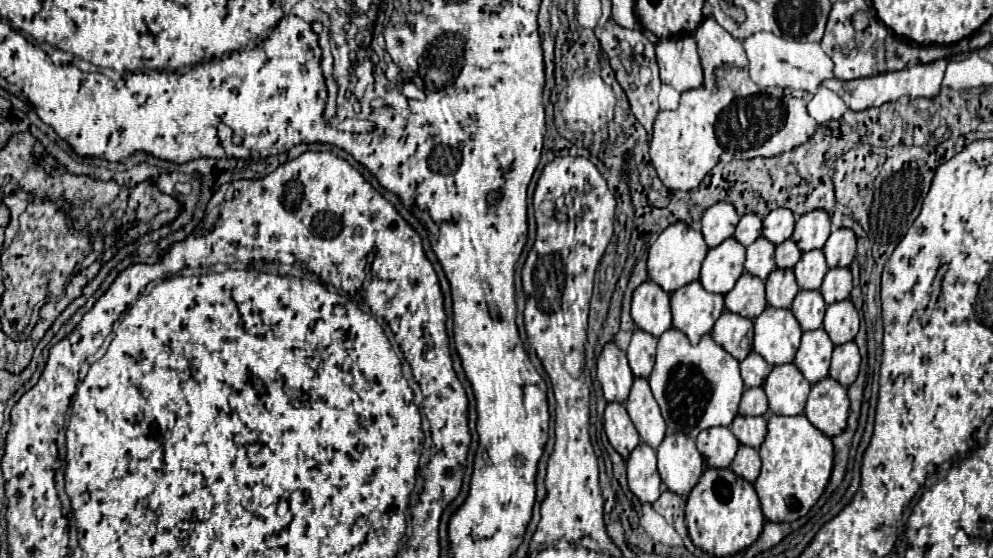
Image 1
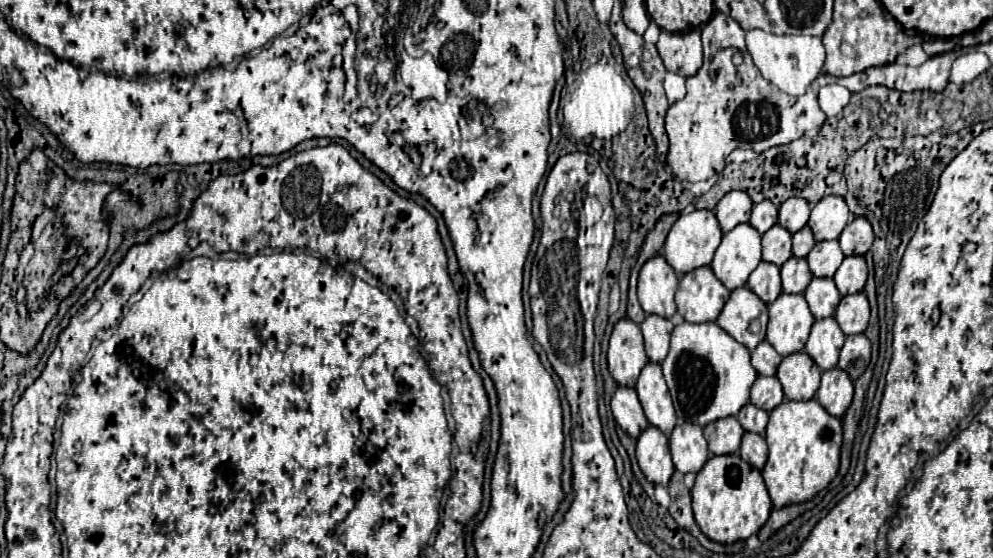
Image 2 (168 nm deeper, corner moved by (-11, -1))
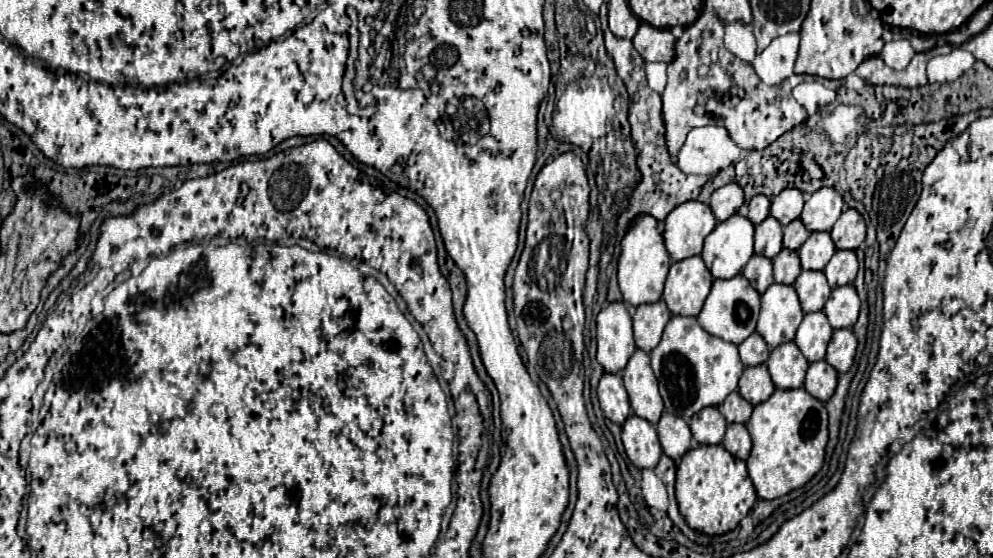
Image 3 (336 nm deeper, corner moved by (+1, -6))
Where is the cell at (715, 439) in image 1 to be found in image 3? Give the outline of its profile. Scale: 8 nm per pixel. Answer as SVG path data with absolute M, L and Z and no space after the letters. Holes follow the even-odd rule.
M708 406L700 410L700 414L692 416L690 430L700 444L720 444L726 432L726 422L718 408Z

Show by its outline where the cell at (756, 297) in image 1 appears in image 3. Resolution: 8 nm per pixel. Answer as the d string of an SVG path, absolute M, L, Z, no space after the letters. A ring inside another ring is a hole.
M754 254L748 264L744 266L742 274L750 280L750 284L760 292L764 294L766 288L774 282L774 276L772 276L772 260L770 258L764 258L760 254Z

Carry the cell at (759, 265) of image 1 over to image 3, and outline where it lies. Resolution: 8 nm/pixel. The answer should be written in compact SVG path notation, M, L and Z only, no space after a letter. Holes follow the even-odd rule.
M768 216L760 226L756 226L754 234L754 252L774 258L782 250L782 224L776 218Z

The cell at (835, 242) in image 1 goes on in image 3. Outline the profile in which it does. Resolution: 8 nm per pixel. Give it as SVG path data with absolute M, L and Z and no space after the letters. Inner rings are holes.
M848 208L842 212L834 228L830 230L836 248L840 250L856 250L866 238L866 224L858 210Z

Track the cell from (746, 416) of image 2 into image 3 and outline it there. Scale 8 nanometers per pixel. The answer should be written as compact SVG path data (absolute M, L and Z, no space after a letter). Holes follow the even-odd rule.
M738 392L728 394L728 398L718 408L728 422L742 422L744 424L744 422L748 422L748 418L752 414L752 404L746 402L744 398L740 398Z

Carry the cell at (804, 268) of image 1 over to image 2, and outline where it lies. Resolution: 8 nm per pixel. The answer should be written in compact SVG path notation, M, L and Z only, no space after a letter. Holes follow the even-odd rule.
M822 241L814 245L806 261L814 277L834 277L836 269L844 261L844 255L838 241Z

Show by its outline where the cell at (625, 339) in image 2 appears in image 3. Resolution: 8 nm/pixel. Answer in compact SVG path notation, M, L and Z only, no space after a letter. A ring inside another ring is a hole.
M610 302L596 318L598 362L606 372L620 372L636 350L632 318L624 302Z

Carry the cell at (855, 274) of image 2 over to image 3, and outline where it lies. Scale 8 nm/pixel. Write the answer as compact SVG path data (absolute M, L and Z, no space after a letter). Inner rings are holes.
M836 250L836 254L830 258L830 262L824 268L828 284L832 288L852 284L856 272L858 272L858 260L854 250Z

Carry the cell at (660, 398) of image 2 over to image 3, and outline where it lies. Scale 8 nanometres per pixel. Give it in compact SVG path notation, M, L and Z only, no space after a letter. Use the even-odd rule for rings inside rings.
M636 348L632 358L628 360L628 366L622 370L622 378L628 390L630 406L634 414L656 424L664 412L664 404L658 392L656 376L652 374L652 368L650 368L648 352Z

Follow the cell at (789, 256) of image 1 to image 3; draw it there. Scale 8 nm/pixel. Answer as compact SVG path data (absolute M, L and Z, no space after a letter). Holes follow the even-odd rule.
M796 218L788 226L784 226L784 246L788 250L798 250L808 240L808 236L810 236L810 232L800 222L800 218Z

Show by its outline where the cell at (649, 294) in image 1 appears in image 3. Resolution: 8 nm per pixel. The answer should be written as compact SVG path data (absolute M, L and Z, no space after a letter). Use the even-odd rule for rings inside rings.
M650 214L636 216L620 242L620 256L618 256L618 284L624 302L632 306L640 306L660 300L664 280L668 276L668 268L670 268L670 254L664 246L662 222L658 222Z

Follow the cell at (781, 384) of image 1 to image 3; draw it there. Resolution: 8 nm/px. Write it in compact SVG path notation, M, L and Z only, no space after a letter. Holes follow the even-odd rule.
M784 342L776 346L776 350L770 350L770 358L766 364L776 388L784 390L800 388L804 384L804 376L810 366L794 342Z

